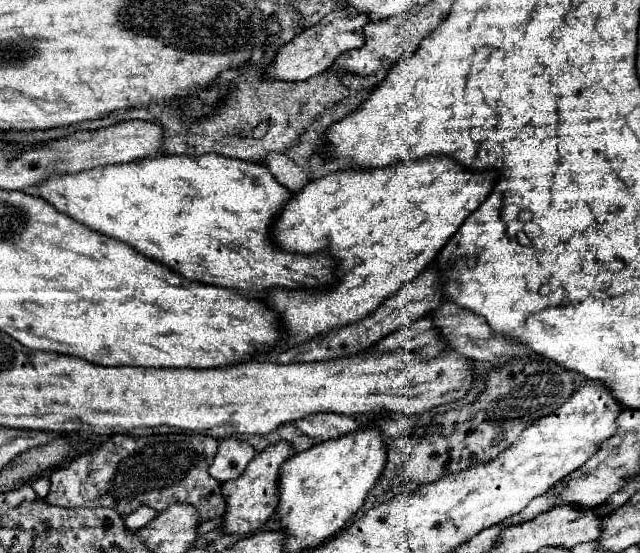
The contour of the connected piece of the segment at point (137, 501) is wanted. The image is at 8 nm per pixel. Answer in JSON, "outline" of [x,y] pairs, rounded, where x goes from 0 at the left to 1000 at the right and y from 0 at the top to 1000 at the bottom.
{"outline":[[[175,787],[159,808],[150,808],[78,855],[81,877],[72,910],[91,917],[175,917],[194,935],[219,913],[256,924],[272,910],[300,910],[313,920],[316,942],[334,939],[350,931],[353,920],[347,873],[325,855],[338,812],[341,794],[325,787]]]}

